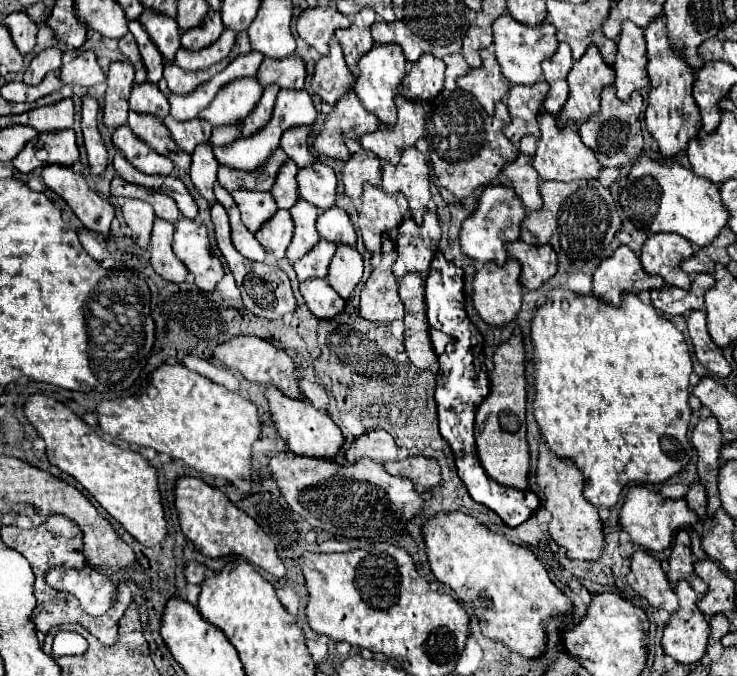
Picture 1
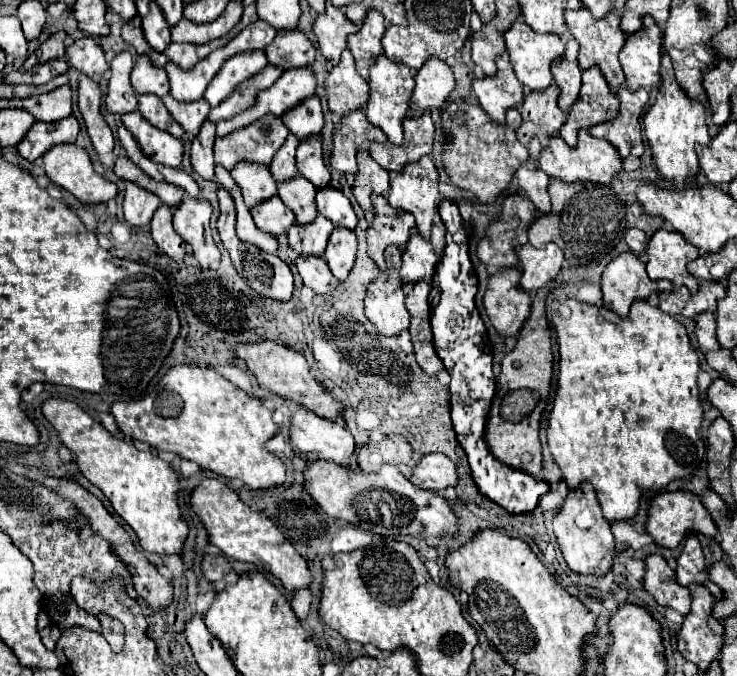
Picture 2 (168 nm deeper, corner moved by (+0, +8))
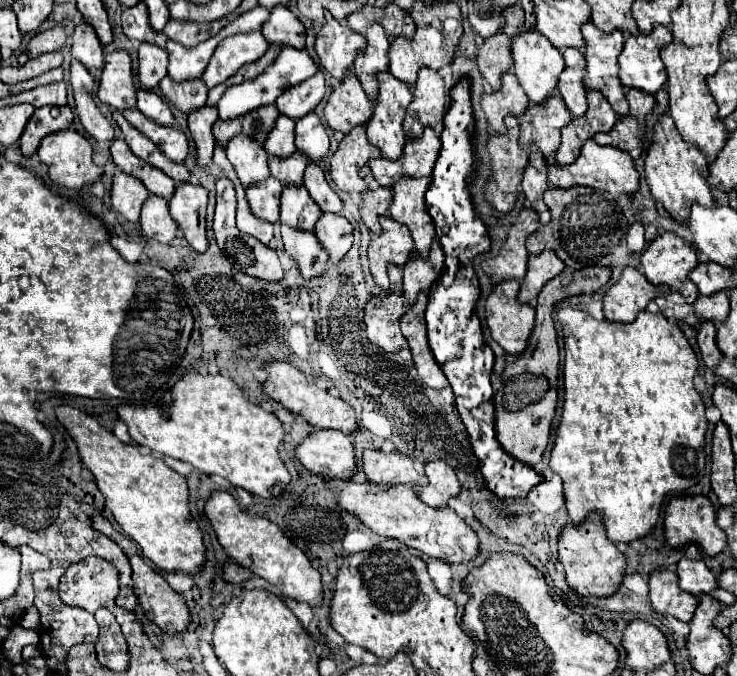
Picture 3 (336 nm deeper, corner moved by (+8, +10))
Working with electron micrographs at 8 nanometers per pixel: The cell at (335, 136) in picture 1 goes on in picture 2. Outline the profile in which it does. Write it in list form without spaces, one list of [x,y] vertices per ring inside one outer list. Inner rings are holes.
[[[361,109],[351,111],[337,127],[333,139],[331,165],[343,175],[357,175],[357,151],[367,149],[369,143],[385,143],[385,133],[373,127]]]

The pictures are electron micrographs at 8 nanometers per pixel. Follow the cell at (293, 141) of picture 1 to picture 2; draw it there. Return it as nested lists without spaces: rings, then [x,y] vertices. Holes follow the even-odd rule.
[[[311,95],[303,99],[303,103],[283,113],[283,123],[289,127],[293,135],[305,139],[311,133],[321,133],[323,129],[323,111],[319,95]]]

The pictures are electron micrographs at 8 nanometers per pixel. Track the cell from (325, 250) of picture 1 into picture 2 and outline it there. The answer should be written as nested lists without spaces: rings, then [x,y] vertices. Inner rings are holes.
[[[317,215],[315,221],[307,225],[293,225],[289,229],[289,245],[297,255],[323,255],[333,223],[323,215]]]

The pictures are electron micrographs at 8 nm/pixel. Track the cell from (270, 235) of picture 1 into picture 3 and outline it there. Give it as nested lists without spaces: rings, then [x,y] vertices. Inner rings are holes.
[[[269,177],[261,185],[253,185],[247,189],[247,201],[255,217],[277,223],[279,221],[279,199],[283,193],[283,185]]]

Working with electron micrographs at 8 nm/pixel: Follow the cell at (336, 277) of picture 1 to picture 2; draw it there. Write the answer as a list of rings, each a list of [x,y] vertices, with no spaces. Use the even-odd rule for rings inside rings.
[[[335,227],[331,237],[329,237],[329,245],[323,253],[323,259],[327,261],[331,273],[339,281],[343,281],[349,275],[349,271],[353,269],[355,253],[357,253],[355,233],[347,227]]]

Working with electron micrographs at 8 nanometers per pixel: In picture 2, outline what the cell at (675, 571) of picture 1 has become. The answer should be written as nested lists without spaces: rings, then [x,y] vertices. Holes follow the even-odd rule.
[[[693,535],[685,541],[685,547],[683,547],[683,553],[681,557],[677,559],[677,581],[685,587],[693,587],[693,585],[705,585],[715,601],[721,599],[721,589],[717,585],[713,585],[713,581],[709,579],[709,573],[707,573],[707,563],[705,563],[705,557],[701,553],[701,545],[699,545],[699,539]]]

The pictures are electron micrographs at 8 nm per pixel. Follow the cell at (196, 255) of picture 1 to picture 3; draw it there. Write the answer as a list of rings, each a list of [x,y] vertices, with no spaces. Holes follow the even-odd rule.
[[[181,183],[169,199],[169,213],[183,231],[183,237],[197,253],[207,251],[205,219],[199,213],[207,209],[207,189],[191,183]]]

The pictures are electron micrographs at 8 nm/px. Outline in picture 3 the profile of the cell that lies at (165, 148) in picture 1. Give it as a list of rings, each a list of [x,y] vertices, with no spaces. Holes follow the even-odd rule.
[[[137,91],[137,109],[159,125],[173,127],[175,123],[169,105],[155,91]]]

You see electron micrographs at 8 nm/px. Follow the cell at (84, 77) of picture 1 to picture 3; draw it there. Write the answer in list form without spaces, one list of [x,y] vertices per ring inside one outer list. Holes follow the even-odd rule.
[[[81,23],[81,25],[75,27],[71,55],[73,55],[73,59],[81,61],[87,69],[99,69],[99,67],[103,67],[101,43],[99,43],[95,31],[89,25]]]

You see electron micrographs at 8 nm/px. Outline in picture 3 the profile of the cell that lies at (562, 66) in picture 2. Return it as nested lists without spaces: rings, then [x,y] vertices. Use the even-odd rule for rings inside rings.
[[[567,47],[563,51],[563,55],[565,55],[565,69],[559,77],[557,89],[559,89],[559,95],[563,97],[567,109],[571,111],[571,115],[579,117],[587,111],[585,87],[583,87],[585,57],[581,57],[581,51],[573,49],[573,47]]]

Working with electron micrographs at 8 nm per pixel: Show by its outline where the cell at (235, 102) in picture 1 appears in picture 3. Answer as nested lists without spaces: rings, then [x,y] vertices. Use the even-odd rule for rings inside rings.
[[[241,33],[227,37],[217,45],[201,79],[205,79],[207,89],[213,89],[227,81],[243,65],[257,61],[265,51],[267,41],[261,33]]]

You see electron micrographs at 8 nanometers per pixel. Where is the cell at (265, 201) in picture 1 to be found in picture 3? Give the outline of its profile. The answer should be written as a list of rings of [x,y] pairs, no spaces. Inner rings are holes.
[[[239,135],[233,137],[227,147],[225,147],[227,159],[235,167],[235,173],[241,181],[241,185],[247,189],[249,185],[261,183],[269,177],[269,167],[267,167],[267,153],[257,141]]]

